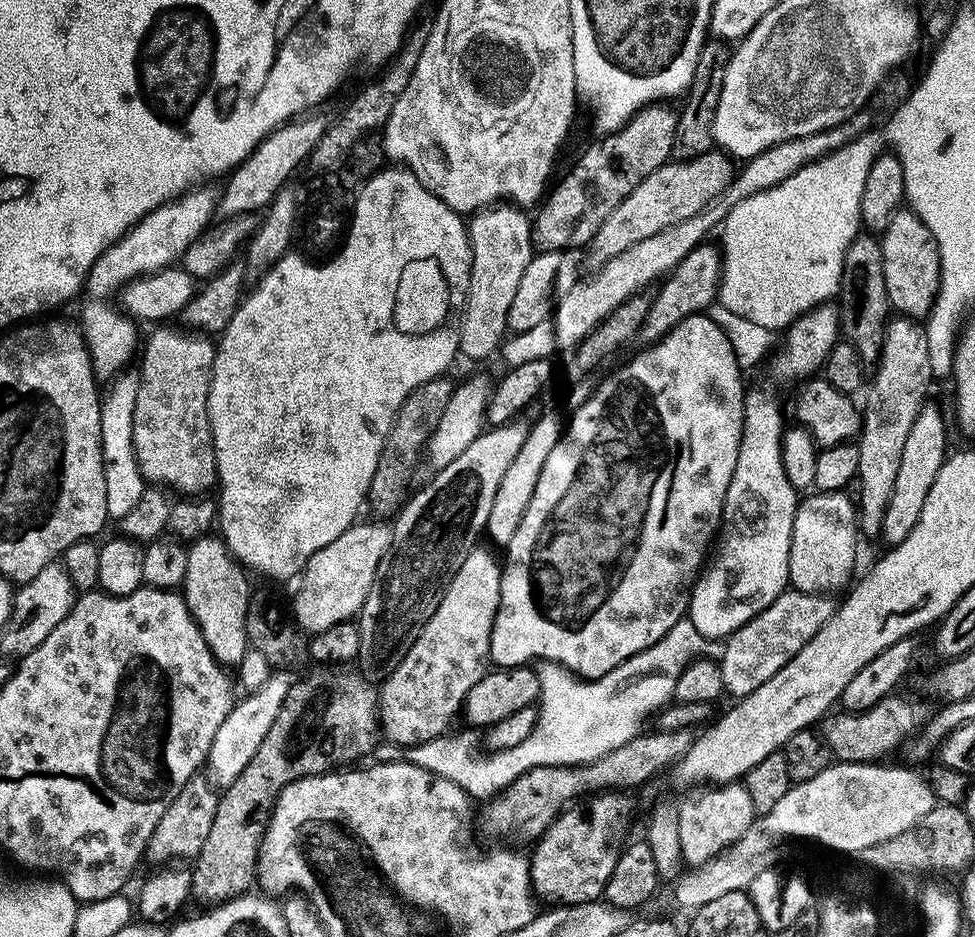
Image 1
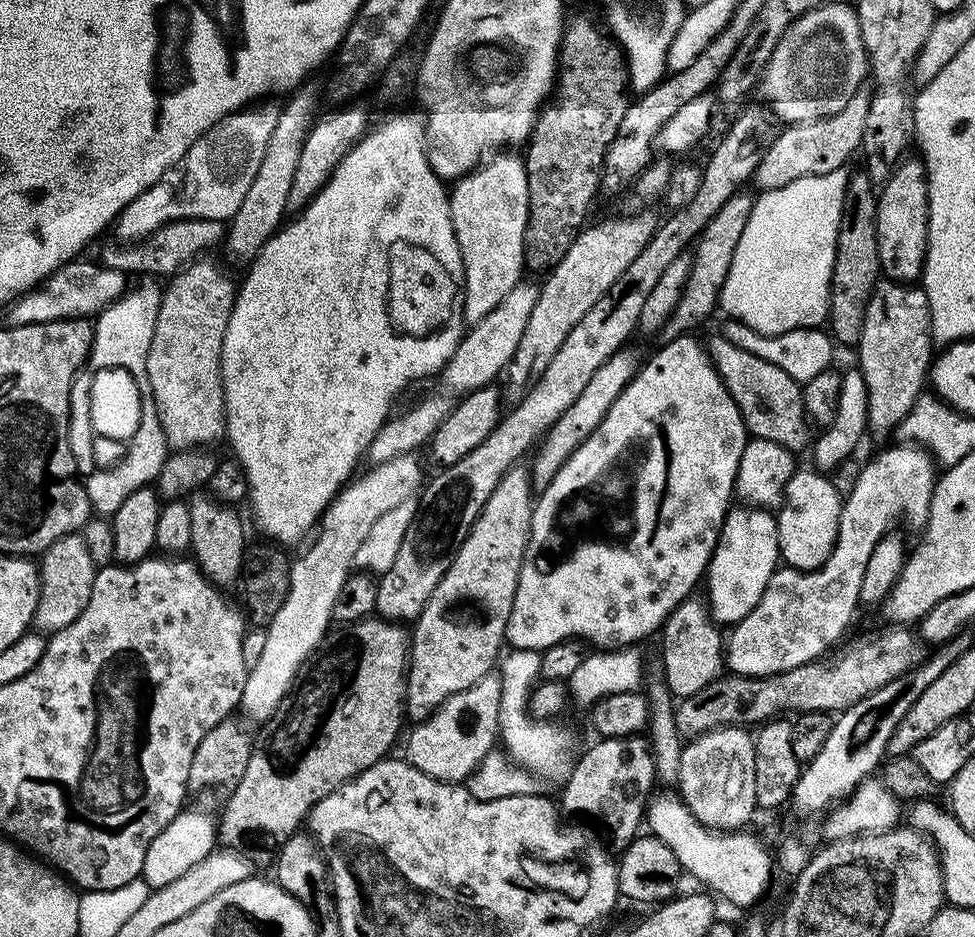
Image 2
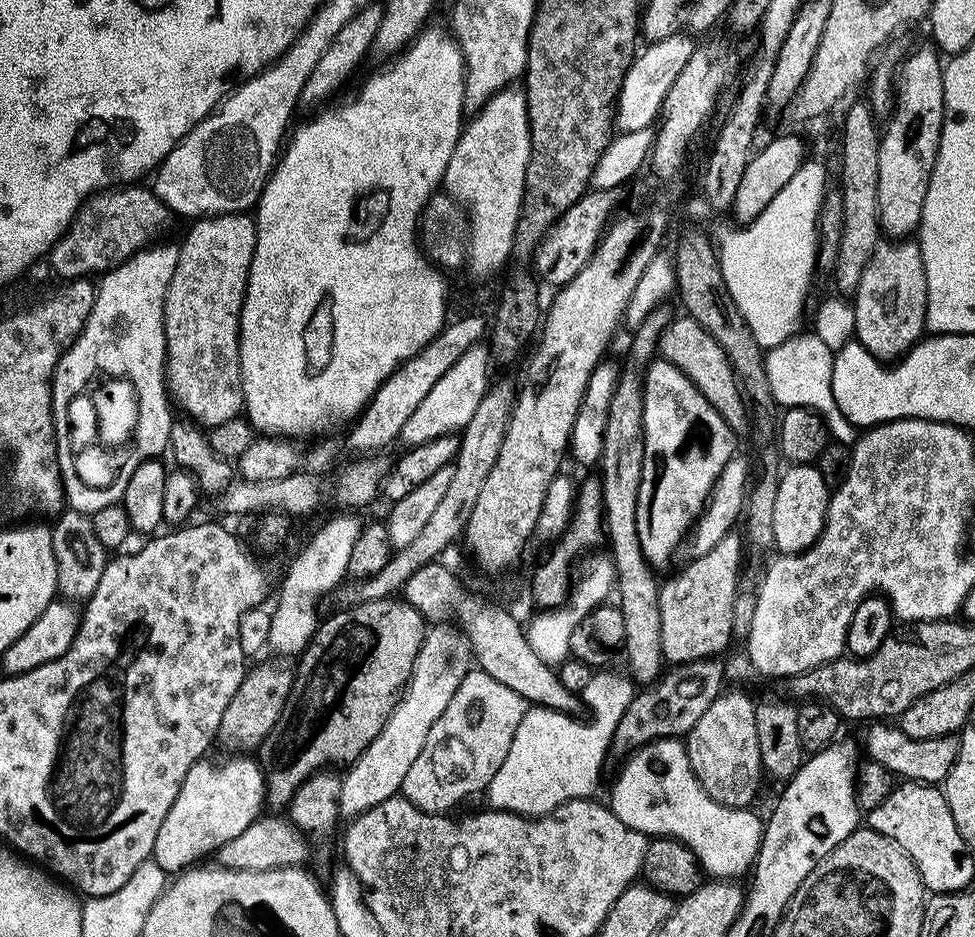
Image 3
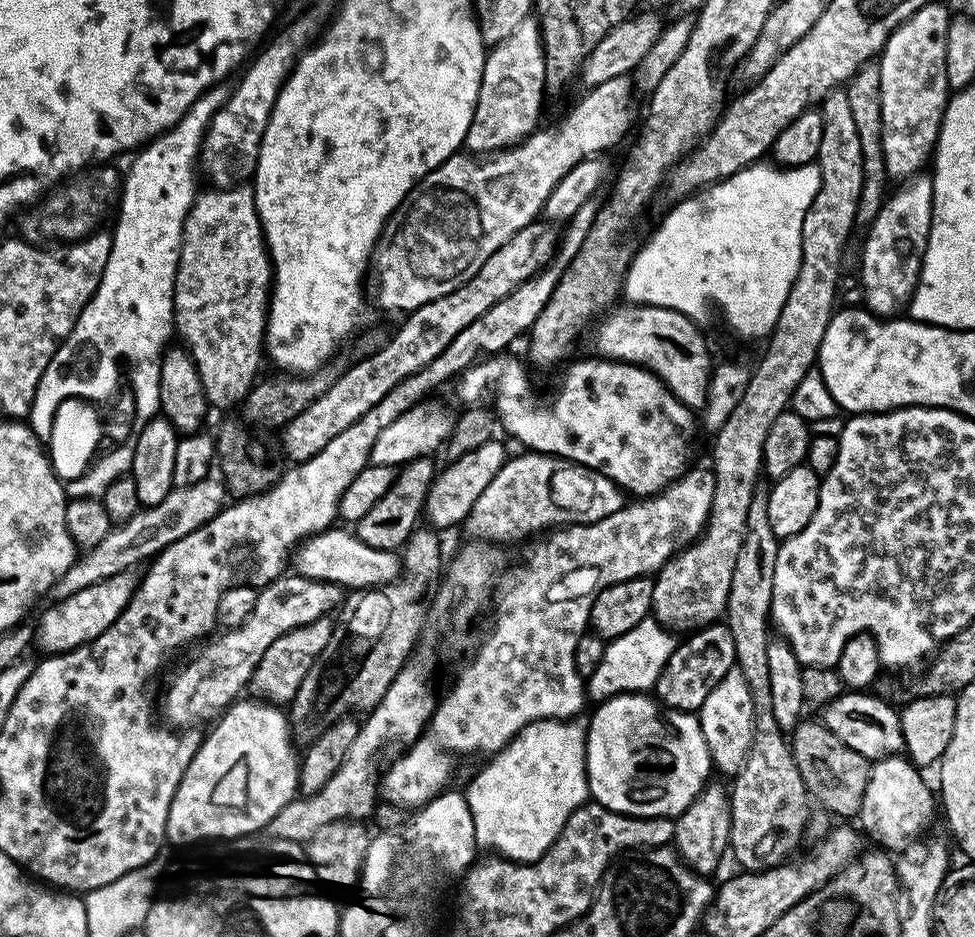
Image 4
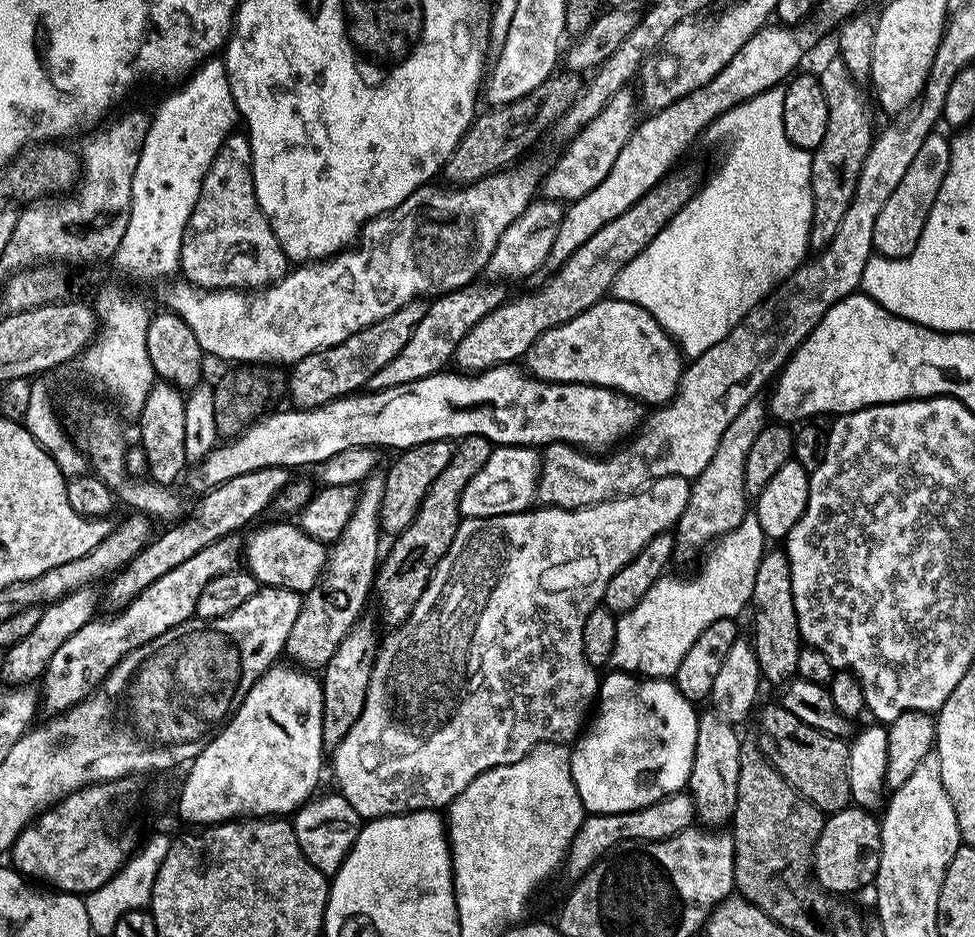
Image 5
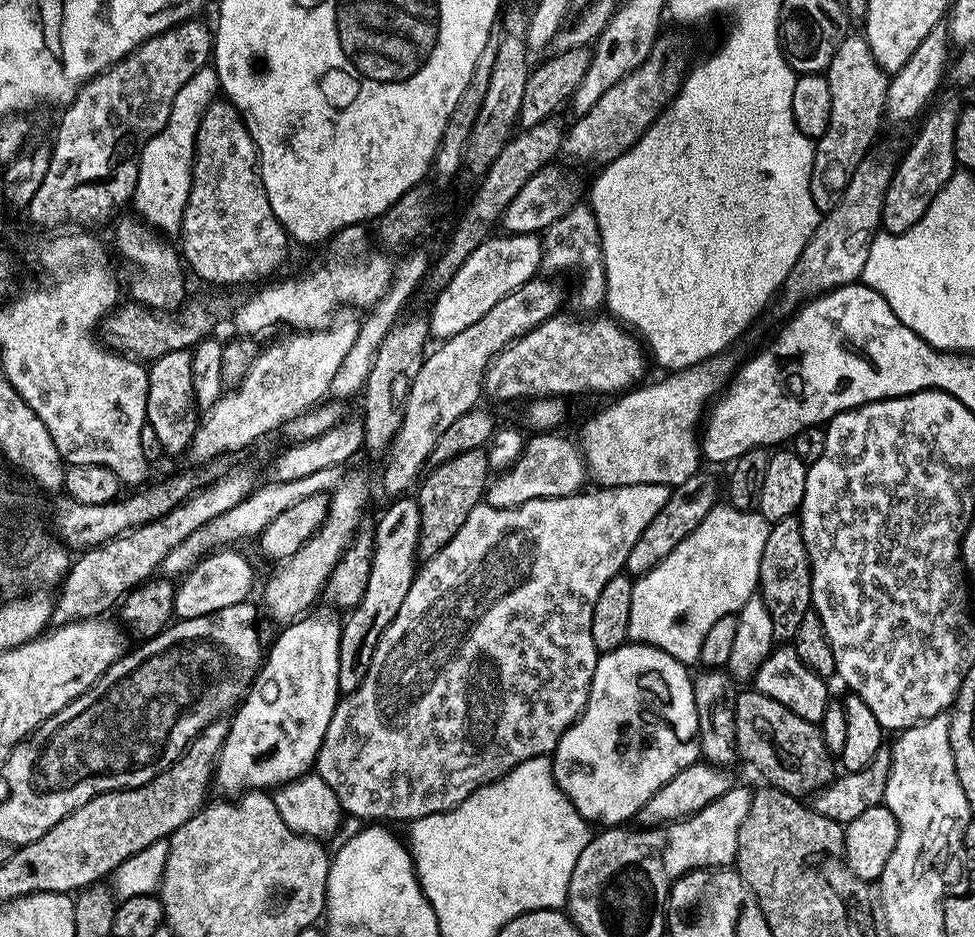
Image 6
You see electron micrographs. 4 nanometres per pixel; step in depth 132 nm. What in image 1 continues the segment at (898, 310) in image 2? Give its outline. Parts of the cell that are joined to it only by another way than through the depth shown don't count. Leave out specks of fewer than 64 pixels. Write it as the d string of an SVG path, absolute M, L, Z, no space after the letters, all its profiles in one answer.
M892 318L889 319L885 329L884 329L884 345L880 351L880 359L875 365L874 371L876 373L871 373L870 383L867 385L866 391L863 393L864 404L862 400L862 423L860 426L860 434L858 437L858 451L856 457L858 458L858 470L856 475L862 478L863 483L863 497L862 502L858 505L858 532L861 537L864 536L874 536L874 538L880 536L880 531L882 530L882 520L886 518L886 506L890 506L890 493L894 491L894 481L898 475L898 465L902 459L902 449L906 447L906 437L910 434L910 426L914 426L914 418L918 418L918 410L924 403L929 399L928 387L934 383L934 377L932 371L930 370L930 349L926 347L926 334L924 333L924 324L917 322L915 320L910 320L907 318Z

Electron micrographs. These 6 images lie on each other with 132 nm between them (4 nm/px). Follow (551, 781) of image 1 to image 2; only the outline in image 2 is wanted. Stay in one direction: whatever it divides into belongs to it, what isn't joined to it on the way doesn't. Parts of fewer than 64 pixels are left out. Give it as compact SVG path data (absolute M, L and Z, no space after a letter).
M888 628L869 640L850 645L833 660L821 658L769 676L722 674L710 686L698 690L698 694L683 697L675 705L674 722L680 737L689 741L716 728L759 726L781 714L839 714L874 694L874 690L882 690L886 682L911 672L925 658L926 645L913 629L911 632L908 628Z

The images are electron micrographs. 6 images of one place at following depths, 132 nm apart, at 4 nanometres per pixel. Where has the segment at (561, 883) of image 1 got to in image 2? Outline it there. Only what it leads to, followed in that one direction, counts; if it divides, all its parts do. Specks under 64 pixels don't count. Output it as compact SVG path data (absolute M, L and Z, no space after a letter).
M640 734L609 740L600 738L595 742L597 744L590 745L581 756L579 753L575 757L563 781L564 793L558 796L558 804L567 815L568 812L572 815L569 817L593 820L588 822L597 829L605 828L610 844L612 839L611 847L622 850L636 839L645 823L652 786L657 783L655 760L649 741Z

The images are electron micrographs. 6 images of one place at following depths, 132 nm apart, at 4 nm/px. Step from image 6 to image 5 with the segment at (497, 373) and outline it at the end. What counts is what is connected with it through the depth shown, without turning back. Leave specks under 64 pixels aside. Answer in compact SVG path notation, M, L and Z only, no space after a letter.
M615 298L599 300L590 310L578 314L578 318L546 330L532 345L531 360L531 375L538 380L612 388L644 406L671 402L686 367L676 341L649 312L634 302Z

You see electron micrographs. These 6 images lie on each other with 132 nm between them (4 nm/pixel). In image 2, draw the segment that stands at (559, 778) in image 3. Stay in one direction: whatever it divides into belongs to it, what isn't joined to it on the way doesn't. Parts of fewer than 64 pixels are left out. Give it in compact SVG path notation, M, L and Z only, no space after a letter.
M517 648L509 651L509 653L509 656L507 653L503 657L502 663L498 668L498 675L501 682L499 739L502 741L502 744L504 740L504 745L502 745L503 751L510 757L512 764L519 766L528 773L532 773L537 778L560 775L560 777L563 777L569 771L570 765L574 760L571 734L562 725L558 724L560 722L538 720L528 710L528 697L542 672L541 653L531 648Z

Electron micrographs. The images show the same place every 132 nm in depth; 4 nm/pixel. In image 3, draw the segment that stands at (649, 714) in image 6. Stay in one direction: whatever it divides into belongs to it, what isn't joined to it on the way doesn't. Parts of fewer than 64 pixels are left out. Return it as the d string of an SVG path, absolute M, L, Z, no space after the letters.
M680 738L652 740L649 744L635 749L632 756L624 764L624 769L616 776L612 784L612 812L626 826L644 833L649 838L671 838L680 840L698 858L700 867L712 878L740 878L744 871L751 869L756 863L756 855L760 849L760 837L764 835L762 820L752 813L751 807L725 808L723 804L714 802L706 790L698 782L692 772L686 744Z

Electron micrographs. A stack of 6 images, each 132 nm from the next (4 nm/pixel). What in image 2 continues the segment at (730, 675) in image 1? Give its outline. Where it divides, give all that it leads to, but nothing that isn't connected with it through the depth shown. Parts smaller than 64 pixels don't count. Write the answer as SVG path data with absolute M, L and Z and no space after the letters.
M895 446L896 448L888 448L885 452L880 452L872 461L865 463L858 474L858 482L854 482L854 490L850 490L843 497L840 506L840 525L838 526L838 538L834 550L830 554L830 558L826 560L820 568L815 568L812 572L800 572L796 568L787 566L777 567L776 573L770 578L770 582L766 586L766 590L762 594L762 598L758 602L758 606L754 606L754 610L750 610L750 614L746 614L746 618L742 618L740 623L731 629L732 637L729 635L726 640L726 664L729 669L737 676L769 676L770 674L778 674L786 670L794 670L803 664L810 664L813 660L819 660L825 655L824 651L843 634L848 628L848 623L852 620L856 608L860 604L860 587L862 586L862 574L866 574L866 562L870 562L870 554L874 554L874 546L878 546L878 542L883 536L889 535L892 523L903 514L910 523L916 527L916 530L923 529L928 523L928 511L932 502L932 491L936 489L938 479L938 468L934 463L933 457L929 455L923 447L920 446Z

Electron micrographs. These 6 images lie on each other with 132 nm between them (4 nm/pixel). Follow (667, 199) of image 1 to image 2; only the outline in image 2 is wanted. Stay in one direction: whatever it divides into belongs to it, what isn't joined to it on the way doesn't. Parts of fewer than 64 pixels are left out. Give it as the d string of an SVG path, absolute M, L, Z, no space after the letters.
M640 212L637 216L620 216L617 220L604 220L601 224L585 227L575 242L566 250L562 262L558 262L543 277L540 284L540 297L534 302L534 310L530 310L530 322L526 322L526 330L518 341L518 350L514 350L514 358L510 358L506 369L508 381L502 384L502 396L509 405L520 403L525 394L534 386L534 382L550 366L554 354L558 354L558 346L566 342L566 334L578 326L582 314L622 278L622 270L642 254L642 250L656 233L658 219L652 212Z

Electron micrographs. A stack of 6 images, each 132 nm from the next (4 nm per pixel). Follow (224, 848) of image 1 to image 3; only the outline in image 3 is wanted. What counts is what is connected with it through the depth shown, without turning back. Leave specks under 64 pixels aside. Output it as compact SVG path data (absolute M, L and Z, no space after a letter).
M403 598L371 600L336 611L340 612L334 613L325 624L323 621L312 633L311 643L299 657L300 665L295 665L286 706L278 722L274 722L274 730L270 730L258 749L258 763L264 772L266 804L272 810L287 809L298 786L316 772L329 766L340 766L336 764L352 765L368 749L370 742L378 738L412 677L412 667L424 641L424 615Z

